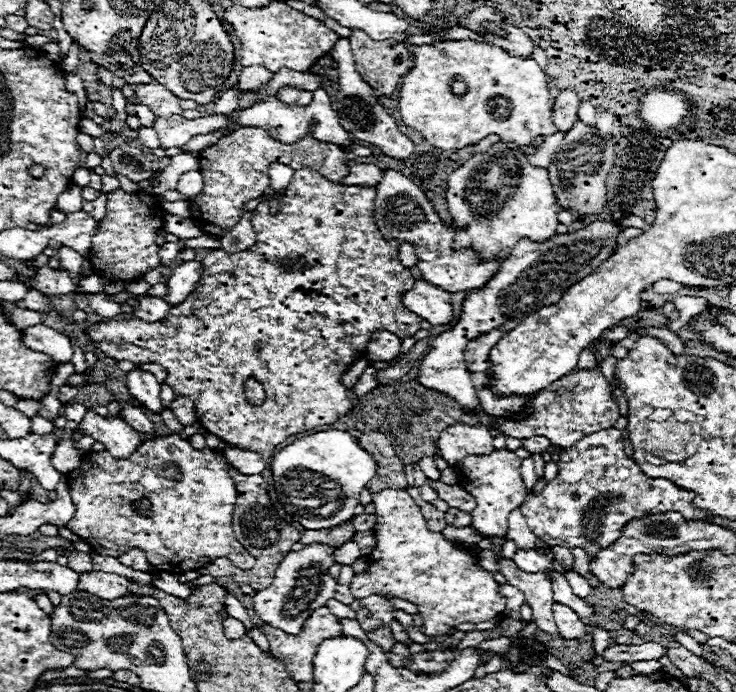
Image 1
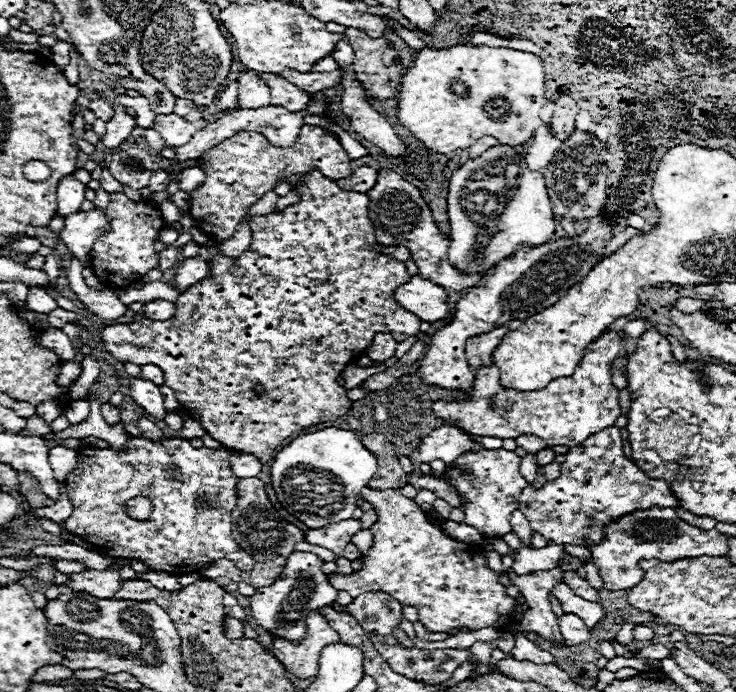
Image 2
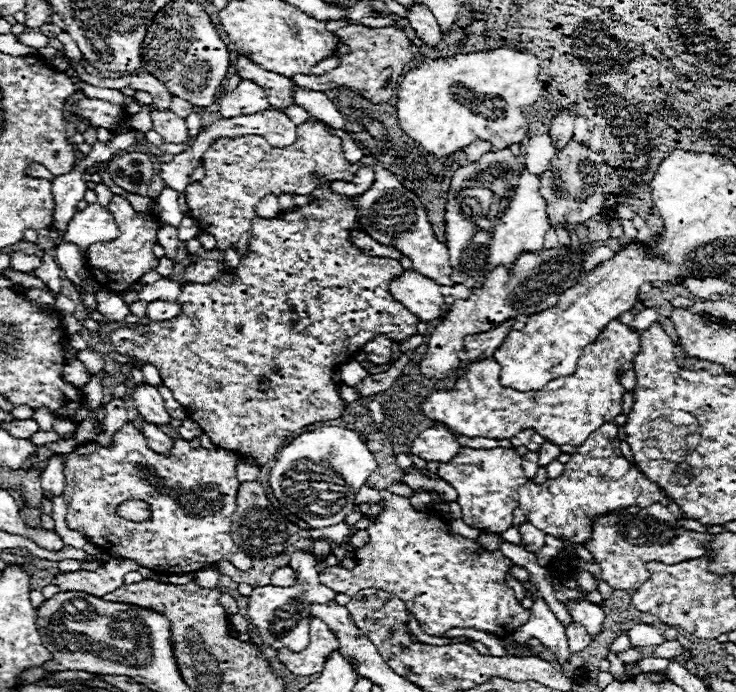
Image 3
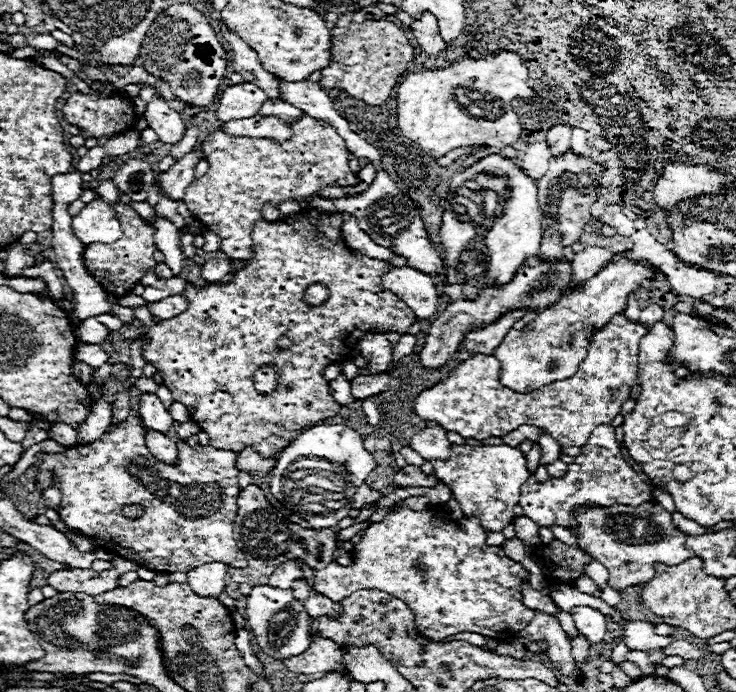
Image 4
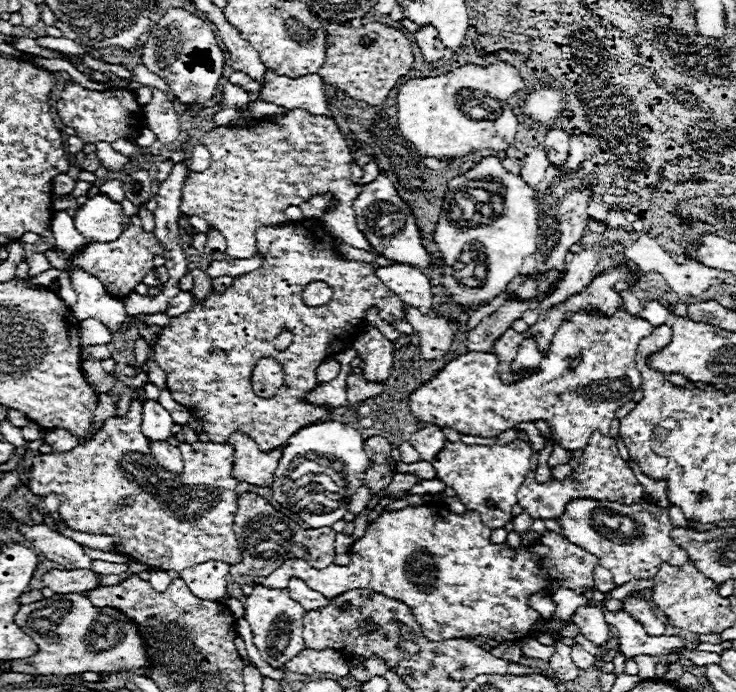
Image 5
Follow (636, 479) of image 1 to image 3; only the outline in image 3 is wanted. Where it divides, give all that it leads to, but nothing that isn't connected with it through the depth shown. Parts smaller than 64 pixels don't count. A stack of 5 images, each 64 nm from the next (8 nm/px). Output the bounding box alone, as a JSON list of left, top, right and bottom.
[520,424,670,544]

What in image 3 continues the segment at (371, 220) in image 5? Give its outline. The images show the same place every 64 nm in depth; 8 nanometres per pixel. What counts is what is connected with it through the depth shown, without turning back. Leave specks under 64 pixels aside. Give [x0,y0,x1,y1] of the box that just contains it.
[358,164,454,286]

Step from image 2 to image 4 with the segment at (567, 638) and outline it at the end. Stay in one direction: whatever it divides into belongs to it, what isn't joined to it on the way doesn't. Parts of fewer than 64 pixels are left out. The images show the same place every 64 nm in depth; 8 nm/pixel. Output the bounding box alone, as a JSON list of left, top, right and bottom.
[570,634,590,662]

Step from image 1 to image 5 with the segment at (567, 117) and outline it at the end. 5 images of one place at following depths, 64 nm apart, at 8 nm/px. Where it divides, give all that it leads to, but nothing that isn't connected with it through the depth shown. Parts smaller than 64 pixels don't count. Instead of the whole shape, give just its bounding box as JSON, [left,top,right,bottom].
[546,128,570,166]

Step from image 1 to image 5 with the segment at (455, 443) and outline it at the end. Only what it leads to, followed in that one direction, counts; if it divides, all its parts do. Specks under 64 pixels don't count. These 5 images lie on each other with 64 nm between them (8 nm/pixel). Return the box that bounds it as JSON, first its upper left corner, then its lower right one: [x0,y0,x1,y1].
[410,426,446,462]

